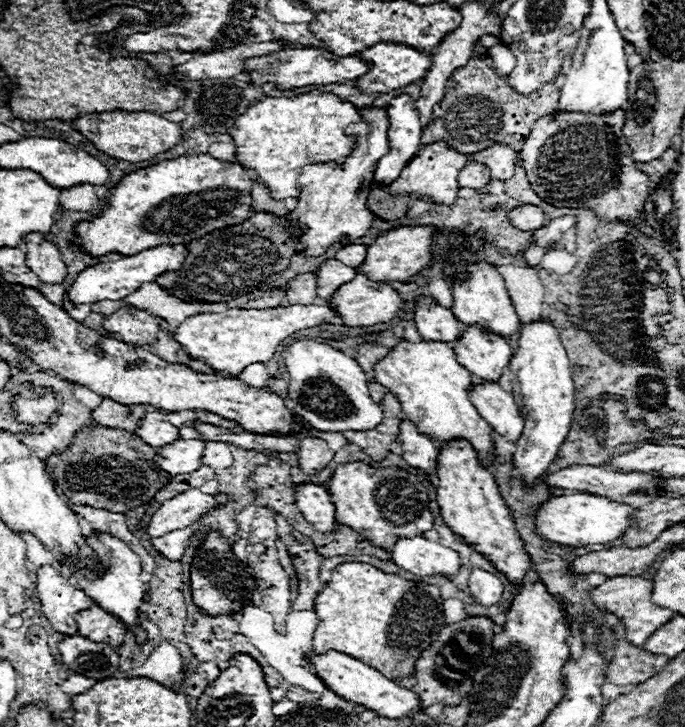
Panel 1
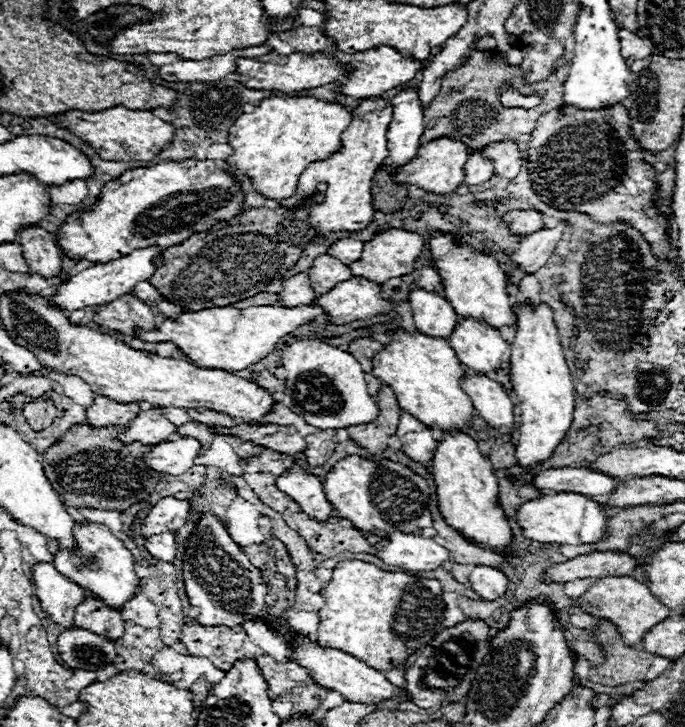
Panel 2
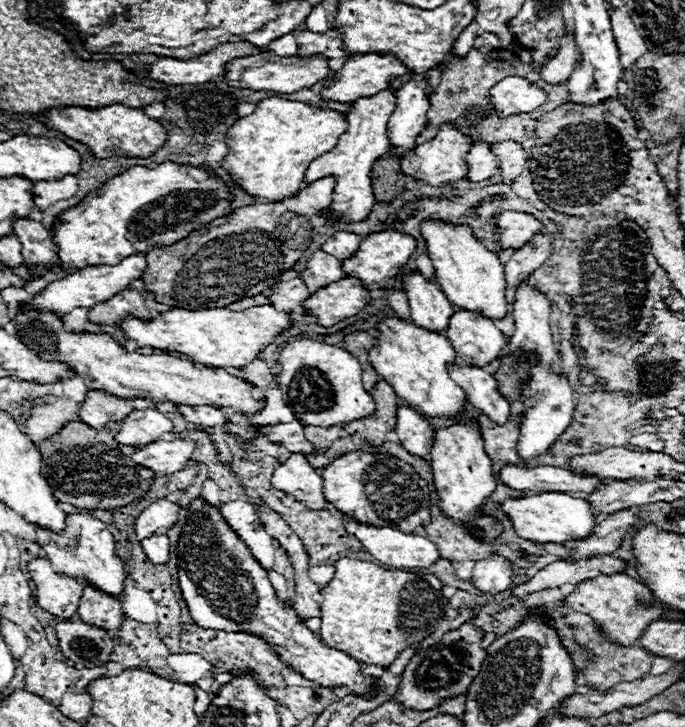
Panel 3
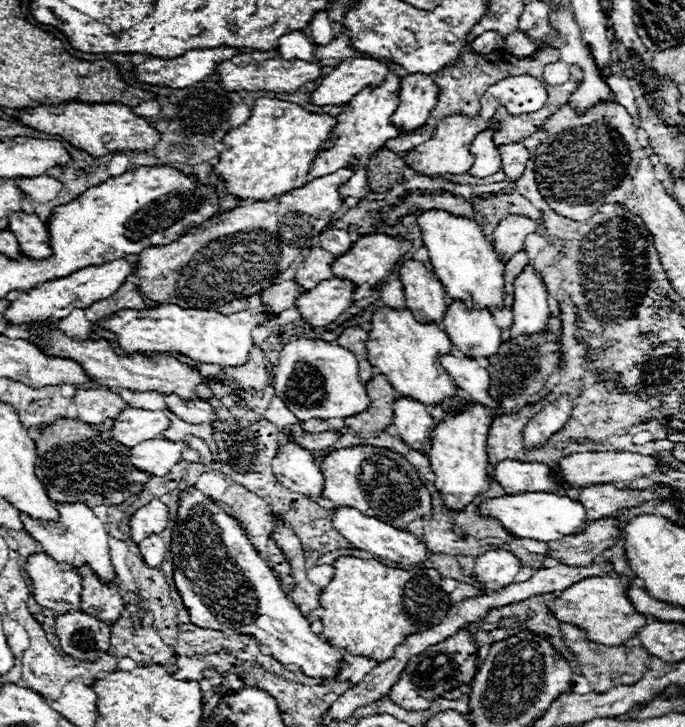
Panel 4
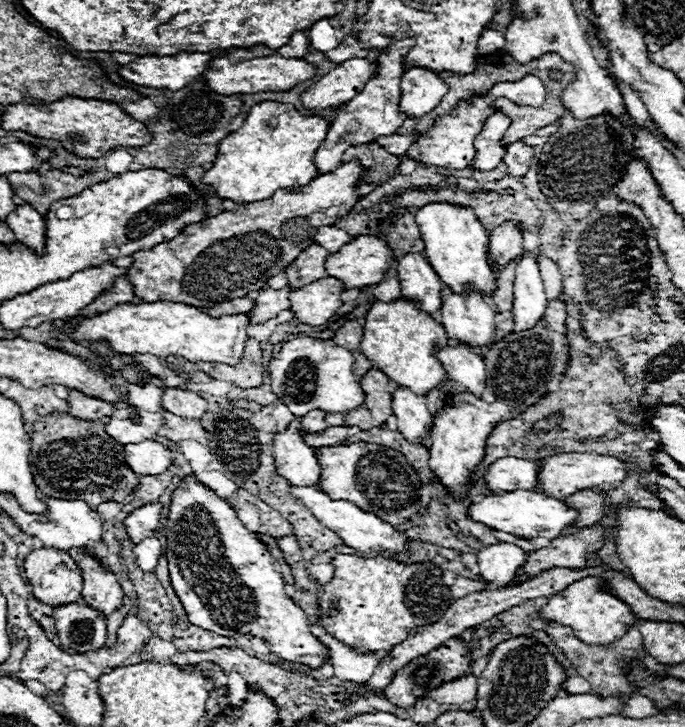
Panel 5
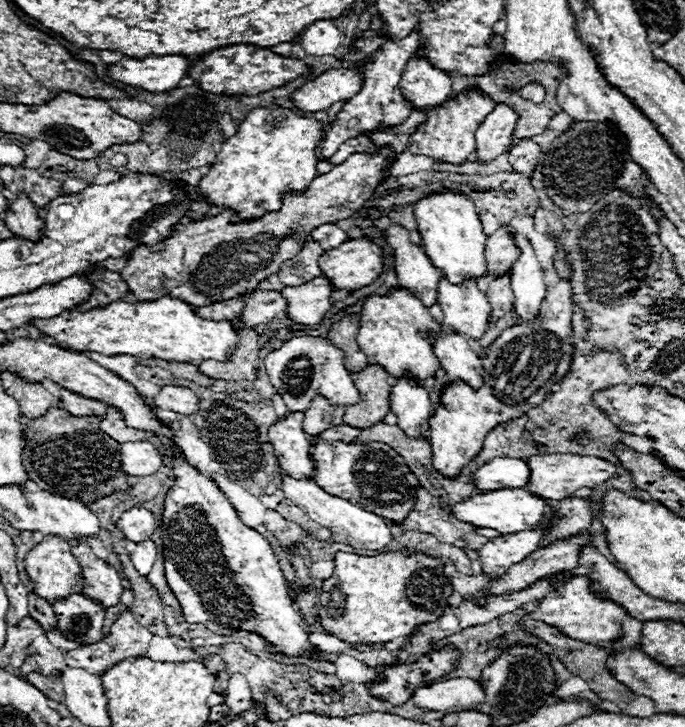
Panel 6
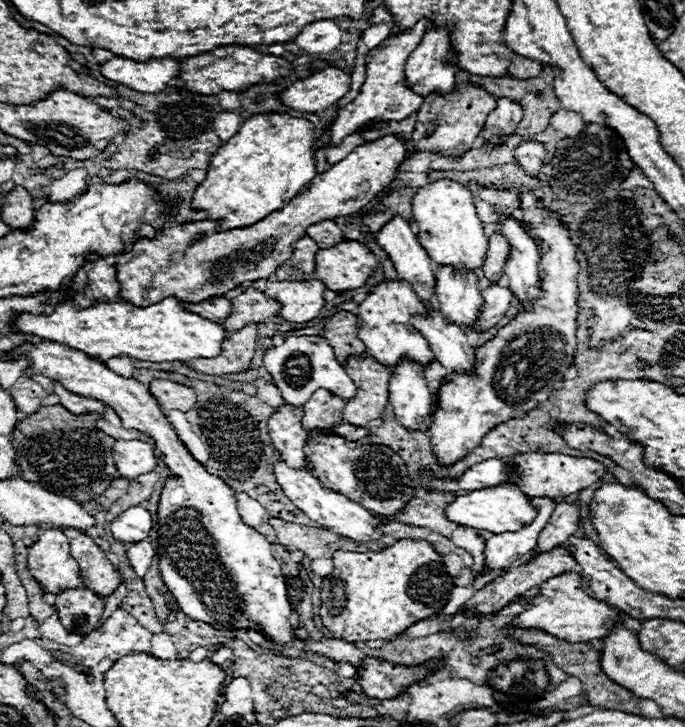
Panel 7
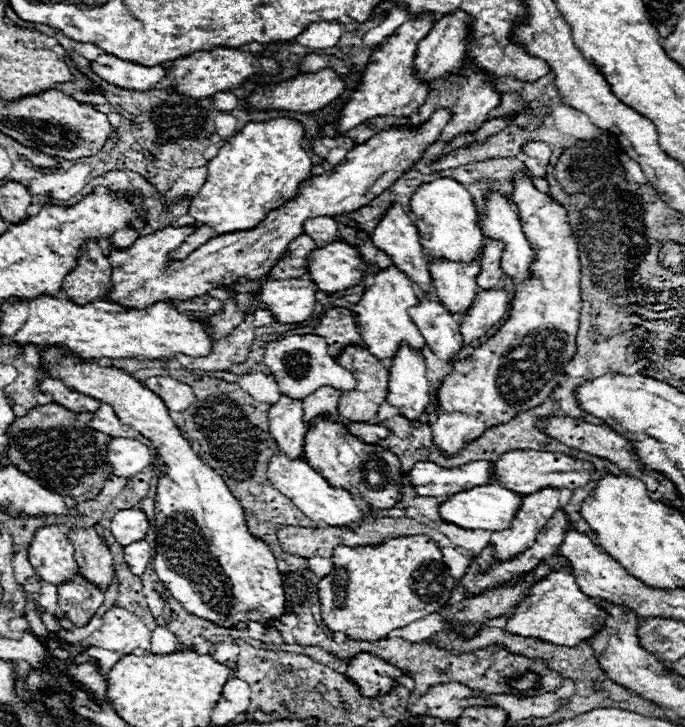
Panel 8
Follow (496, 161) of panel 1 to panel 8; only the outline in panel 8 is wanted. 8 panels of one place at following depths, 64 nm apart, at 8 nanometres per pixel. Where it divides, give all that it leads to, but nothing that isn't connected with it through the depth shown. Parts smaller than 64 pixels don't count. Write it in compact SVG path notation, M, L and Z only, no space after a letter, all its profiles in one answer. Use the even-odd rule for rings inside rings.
M526 142L522 146L522 152L528 156L524 160L526 170L530 176L546 176L546 168L548 168L548 160L550 160L550 148L544 142Z

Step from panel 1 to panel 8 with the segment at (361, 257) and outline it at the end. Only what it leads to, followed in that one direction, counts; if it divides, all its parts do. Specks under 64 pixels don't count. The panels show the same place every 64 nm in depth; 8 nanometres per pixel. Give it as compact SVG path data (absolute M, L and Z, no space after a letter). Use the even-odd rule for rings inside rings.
M322 216L322 218L312 218L312 220L306 220L304 224L304 232L316 242L316 246L328 246L338 238L338 226L336 226L336 220L334 218L328 218L328 216Z

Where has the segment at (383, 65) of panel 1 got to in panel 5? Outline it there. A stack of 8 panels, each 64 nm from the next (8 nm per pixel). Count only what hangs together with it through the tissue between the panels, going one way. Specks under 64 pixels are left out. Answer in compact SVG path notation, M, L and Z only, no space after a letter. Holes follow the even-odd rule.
M350 58L342 62L338 68L330 70L316 84L312 84L302 96L302 104L306 108L330 108L342 106L352 100L370 78L376 76L376 64L366 58Z

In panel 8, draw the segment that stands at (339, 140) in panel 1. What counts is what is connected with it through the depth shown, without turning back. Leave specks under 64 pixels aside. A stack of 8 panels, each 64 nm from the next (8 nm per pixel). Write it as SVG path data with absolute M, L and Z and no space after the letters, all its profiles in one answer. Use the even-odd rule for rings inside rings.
M272 118L264 122L248 122L236 136L220 146L220 152L208 162L208 176L198 196L192 200L188 214L196 218L194 234L190 234L178 250L170 256L184 260L186 254L196 250L216 234L252 230L270 210L280 208L296 196L300 184L312 178L312 160L302 146L304 124L294 118Z

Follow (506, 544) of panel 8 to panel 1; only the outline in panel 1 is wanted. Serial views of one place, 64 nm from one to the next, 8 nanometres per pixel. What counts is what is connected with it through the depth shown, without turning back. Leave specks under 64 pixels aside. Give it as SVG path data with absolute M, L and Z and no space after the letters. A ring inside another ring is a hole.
M474 568L468 580L468 592L476 598L480 606L492 606L500 600L504 592L504 582L498 574Z

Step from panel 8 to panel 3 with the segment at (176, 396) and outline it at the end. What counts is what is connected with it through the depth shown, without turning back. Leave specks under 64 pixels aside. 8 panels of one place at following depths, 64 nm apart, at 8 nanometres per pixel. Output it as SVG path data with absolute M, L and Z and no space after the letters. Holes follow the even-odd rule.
M178 404L178 412L184 416L186 422L192 422L192 424L198 424L204 428L228 422L226 412L220 408L214 408L214 406L182 406L182 404Z

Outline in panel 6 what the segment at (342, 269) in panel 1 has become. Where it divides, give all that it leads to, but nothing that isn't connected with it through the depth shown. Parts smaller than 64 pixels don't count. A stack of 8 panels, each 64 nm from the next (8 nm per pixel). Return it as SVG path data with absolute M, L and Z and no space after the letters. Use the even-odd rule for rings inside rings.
M306 242L304 248L288 262L282 264L278 276L286 286L300 286L304 282L310 282L312 278L318 278L322 274L318 260L324 254L322 246L316 242Z

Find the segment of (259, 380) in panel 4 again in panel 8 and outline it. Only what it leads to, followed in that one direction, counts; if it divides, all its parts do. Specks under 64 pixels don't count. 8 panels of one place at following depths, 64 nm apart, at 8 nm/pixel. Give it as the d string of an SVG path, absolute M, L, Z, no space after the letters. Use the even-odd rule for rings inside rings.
M246 316L246 322L240 324L238 328L232 330L226 338L218 340L214 344L212 354L204 358L188 358L188 356L174 356L176 362L182 364L186 370L200 370L200 372L220 372L220 370L230 370L234 364L242 364L248 360L250 346L254 342L254 328L252 326L254 316Z

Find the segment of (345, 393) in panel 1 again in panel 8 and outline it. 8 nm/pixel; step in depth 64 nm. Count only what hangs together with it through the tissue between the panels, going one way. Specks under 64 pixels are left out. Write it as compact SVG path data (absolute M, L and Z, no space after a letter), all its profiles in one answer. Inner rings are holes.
M316 334L286 336L278 342L270 342L264 352L264 364L270 368L274 380L278 382L280 392L290 396L292 400L304 400L308 394L312 394L320 386L332 386L342 392L356 388L354 376L328 354L326 340Z

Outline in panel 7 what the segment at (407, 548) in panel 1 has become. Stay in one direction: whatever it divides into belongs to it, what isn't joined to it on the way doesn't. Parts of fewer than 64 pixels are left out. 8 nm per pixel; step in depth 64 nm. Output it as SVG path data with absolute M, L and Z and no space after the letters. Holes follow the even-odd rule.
M276 462L274 464L274 476L282 488L282 492L300 508L304 510L304 514L308 518L312 518L314 522L318 522L322 528L328 530L336 530L336 534L344 534L348 538L352 538L354 542L376 542L378 538L382 538L382 530L376 526L376 516L362 508L360 504L352 502L348 496L338 494L338 492L330 492L326 488L320 486L318 478L312 476L308 470L294 470L288 468L286 462Z

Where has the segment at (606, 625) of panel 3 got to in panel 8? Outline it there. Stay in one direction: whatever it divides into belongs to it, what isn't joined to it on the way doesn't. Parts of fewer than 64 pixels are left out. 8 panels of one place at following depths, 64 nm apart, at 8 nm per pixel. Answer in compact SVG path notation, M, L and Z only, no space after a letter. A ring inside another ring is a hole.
M552 572L548 578L536 582L530 592L532 594L518 604L516 614L508 618L504 626L506 632L536 636L558 646L576 646L582 640L590 640L592 634L598 634L608 620L608 612L578 588L576 578L570 572Z

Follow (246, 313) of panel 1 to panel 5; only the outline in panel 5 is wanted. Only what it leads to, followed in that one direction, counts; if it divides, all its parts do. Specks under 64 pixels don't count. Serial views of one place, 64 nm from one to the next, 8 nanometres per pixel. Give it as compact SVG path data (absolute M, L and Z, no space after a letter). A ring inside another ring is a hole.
M140 302L140 304L120 304L108 310L106 314L84 318L82 326L76 328L70 340L86 342L106 342L118 354L154 354L164 356L182 356L190 362L220 362L220 364L238 364L244 354L246 340L250 338L246 328L250 326L250 314L234 316L208 316L200 308L186 306L180 302Z

